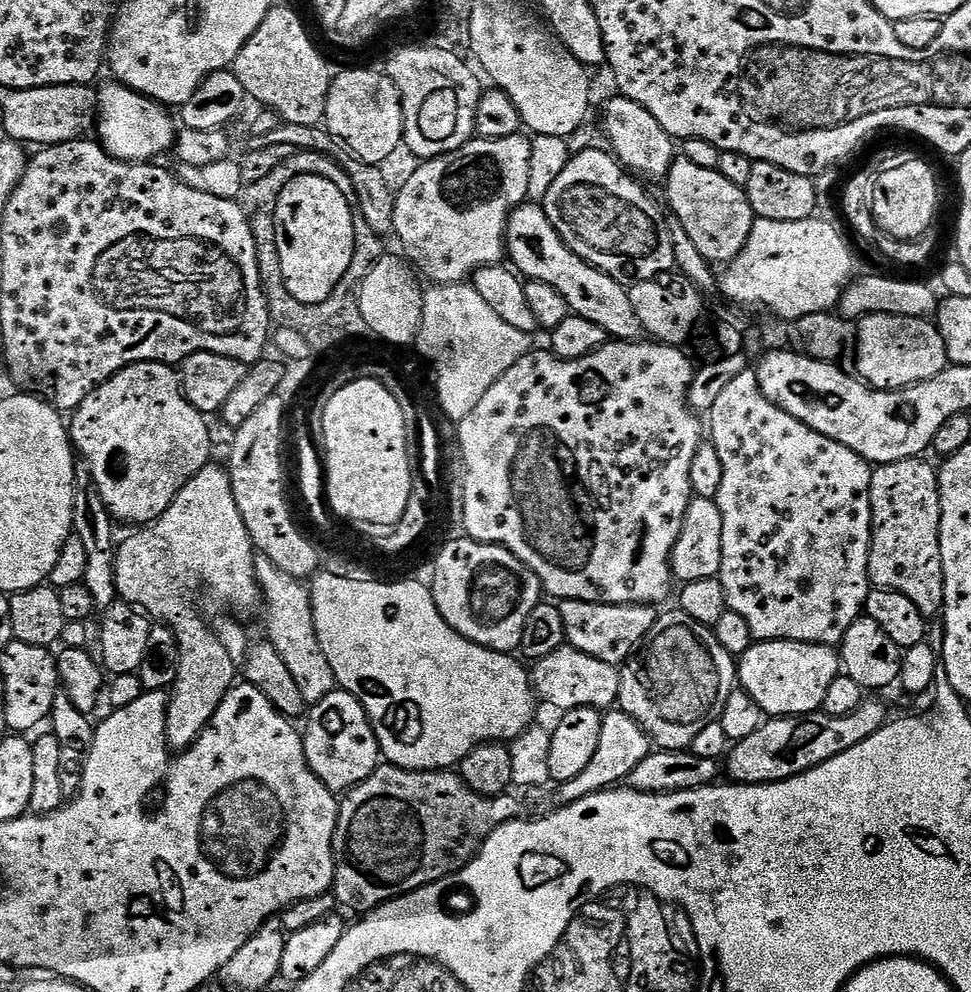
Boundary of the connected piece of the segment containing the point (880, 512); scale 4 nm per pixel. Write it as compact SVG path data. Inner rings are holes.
M927 459L903 460L881 464L873 471L870 482L870 506L872 507L872 545L868 559L868 578L876 588L885 588L898 594L906 594L910 602L918 608L925 618L939 617L944 610L944 571L942 570L942 550L940 549L940 478L935 467L927 464Z

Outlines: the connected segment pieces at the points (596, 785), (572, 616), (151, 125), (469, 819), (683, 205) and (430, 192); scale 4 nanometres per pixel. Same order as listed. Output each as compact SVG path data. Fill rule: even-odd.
M608 710L602 715L602 735L598 738L598 751L587 764L586 770L565 784L556 784L556 804L565 806L574 804L595 792L606 792L623 785L634 769L641 765L642 760L654 750L652 739L645 734L638 722L630 718L630 714L619 710Z
M562 600L559 601L558 607L562 614L562 626L566 626L565 641L582 654L590 654L590 658L598 658L602 662L617 666L623 665L644 643L658 615L655 607L645 604L595 604L581 600Z
M111 82L104 89L99 89L94 125L98 143L115 160L129 162L152 162L164 151L171 149L177 142L178 124L168 117L169 109L162 104L147 99L122 83Z
M387 762L381 763L380 767L374 770L374 774L370 774L370 778L366 778L366 782L362 782L358 787L347 793L339 801L338 807L340 817L336 820L336 837L332 843L332 854L336 857L336 877L332 880L332 888L334 889L337 905L341 909L353 908L354 911L360 912L356 914L371 913L372 909L381 908L386 902L396 900L398 897L410 894L419 888L425 888L428 884L438 882L444 876L451 876L452 873L460 871L480 851L484 840L492 831L521 815L520 804L512 797L512 794L503 796L483 796L478 794L474 790L470 790L470 786L466 786L466 782L455 771L411 772Z
M683 158L673 160L668 171L666 187L668 204L672 207L671 215L682 222L686 234L709 265L727 266L738 258L738 254L742 254L756 219L745 189L722 178L720 172L694 166L694 162Z
M524 134L498 140L473 138L457 152L425 160L414 170L414 178L396 193L394 236L409 248L407 259L425 281L432 280L428 282L433 285L464 284L467 276L475 277L480 268L499 265L505 259L508 217L529 199L532 146L533 141Z

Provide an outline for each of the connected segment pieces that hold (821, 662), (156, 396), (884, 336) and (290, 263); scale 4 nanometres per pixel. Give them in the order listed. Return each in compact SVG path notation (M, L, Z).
M762 640L753 642L746 654L738 657L738 684L750 698L764 711L765 717L811 716L819 713L824 707L826 690L830 682L841 675L840 654L835 647L827 644L807 644L793 640Z
M146 362L145 364L132 364L129 368L122 369L118 374L114 374L110 377L102 386L98 386L92 391L86 398L86 402L82 402L79 408L71 413L70 439L75 451L79 453L82 460L82 455L84 455L83 463L92 472L92 481L96 483L96 489L100 492L102 502L106 502L106 506L113 517L115 517L117 521L125 520L128 524L136 524L132 526L148 526L159 520L160 515L170 506L170 502L174 502L174 498L180 493L182 486L186 486L186 482L190 482L190 478L194 478L194 474L198 474L198 470L205 468L213 459L212 453L214 453L214 447L210 440L209 425L205 413L199 412L198 409L185 398L184 387L180 384L179 371L170 364Z
M878 314L877 316L866 316L859 321L858 327L854 332L854 352L856 348L856 369L855 375L863 380L869 388L877 390L887 390L889 392L897 392L899 388L912 388L915 384L926 382L930 378L934 378L938 374L942 374L944 368L949 367L948 351L946 350L946 342L942 342L942 334L937 330L935 323L928 318L906 318L905 316L887 316L886 314Z
M296 176L287 181L277 204L277 242L281 268L286 288L300 302L318 304L331 296L350 270L354 258L354 204L344 197L344 192L332 180L324 176Z

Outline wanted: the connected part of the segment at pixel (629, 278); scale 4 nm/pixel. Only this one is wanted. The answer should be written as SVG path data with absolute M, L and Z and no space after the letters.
M588 148L569 159L566 170L562 170L562 174L554 180L554 186L550 186L544 195L542 207L546 218L550 218L562 242L566 242L578 258L593 264L598 271L614 278L619 284L631 286L671 273L676 264L673 243L667 230L668 216L660 213L659 206L644 193L645 185L629 175L611 151L603 151Z

